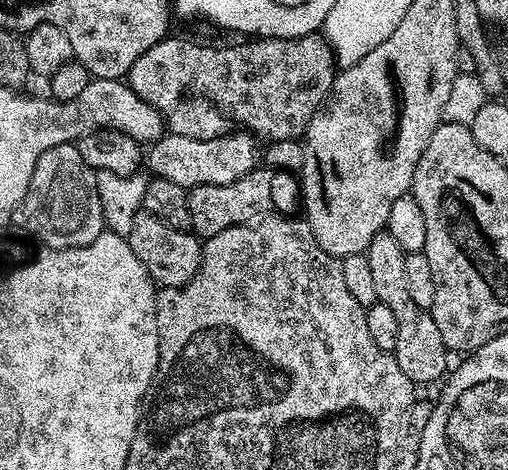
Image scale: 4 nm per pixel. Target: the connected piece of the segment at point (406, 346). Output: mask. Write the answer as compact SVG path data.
M385 229L374 237L374 241L370 241L366 254L370 261L370 277L374 280L376 301L389 307L398 320L398 345L394 352L398 369L406 373L406 377L413 385L434 382L440 374L445 374L446 348L442 341L442 333L438 333L438 325L434 325L431 310L419 307L406 290L406 252Z

